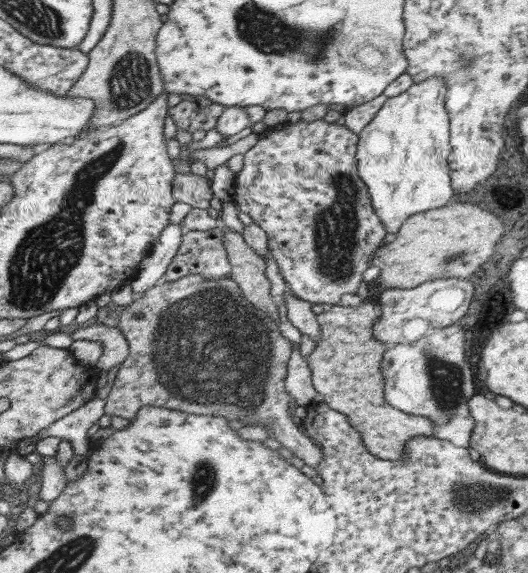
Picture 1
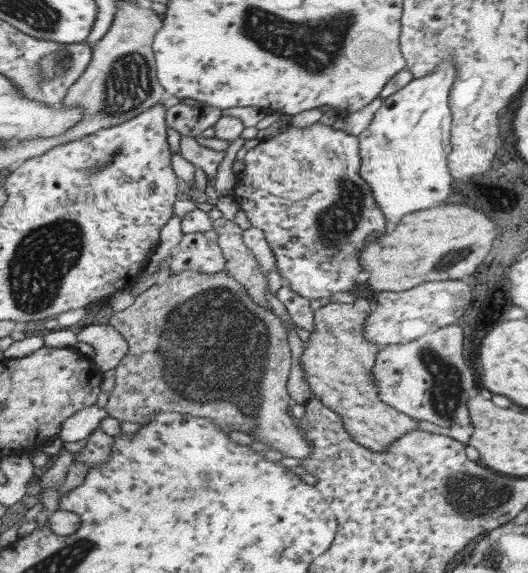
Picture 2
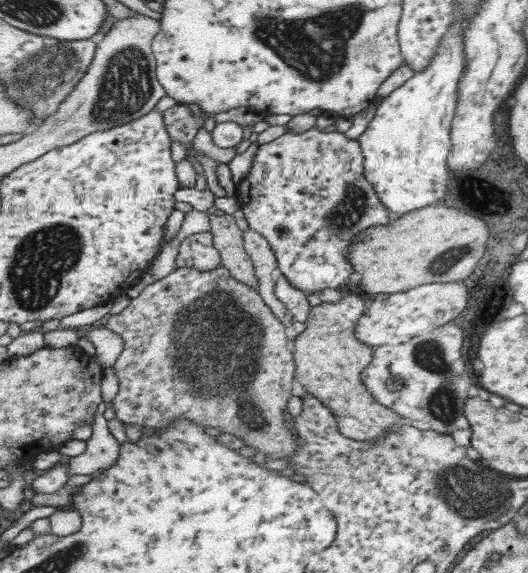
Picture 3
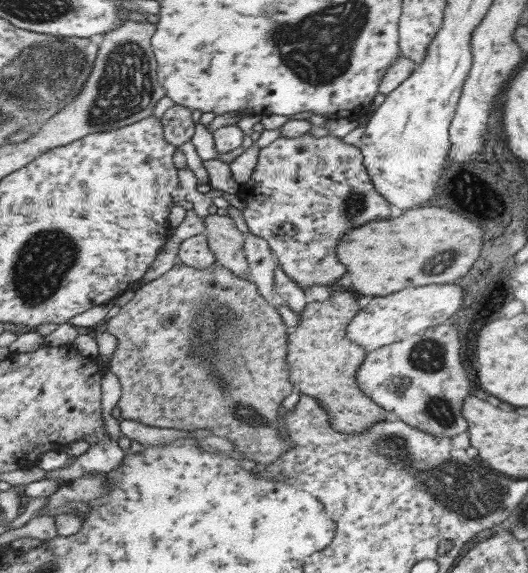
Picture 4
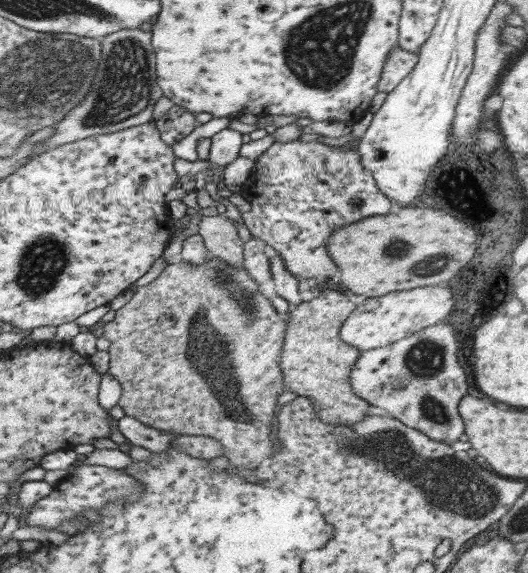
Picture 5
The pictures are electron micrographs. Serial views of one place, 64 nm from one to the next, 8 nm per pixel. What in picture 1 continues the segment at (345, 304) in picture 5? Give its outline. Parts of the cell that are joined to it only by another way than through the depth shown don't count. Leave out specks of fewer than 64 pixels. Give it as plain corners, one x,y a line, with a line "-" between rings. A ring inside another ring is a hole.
365,302
361,306
331,306
319,314
321,340
311,352
309,366
313,372
313,384
319,398
335,412
343,412
347,420
361,434
361,442
371,456
401,462
407,454
407,442
419,436
433,436
431,424
423,416
409,416
395,410
385,400
385,376
381,372
381,360
389,344
373,338
373,326
381,316
381,306

